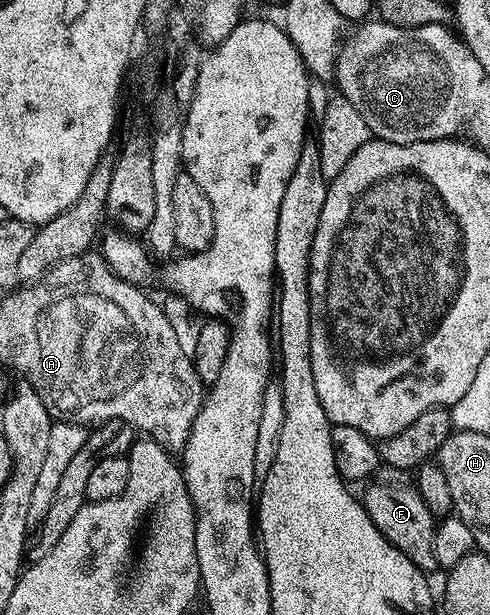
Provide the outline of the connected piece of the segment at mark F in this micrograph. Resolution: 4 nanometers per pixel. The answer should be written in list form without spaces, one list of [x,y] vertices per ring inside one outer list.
[[[378,483],[379,485],[368,484],[367,490],[361,493],[361,500],[369,519],[401,551],[408,559],[424,573],[431,575],[439,569],[437,555],[433,549],[433,539],[435,538],[435,526],[437,518],[434,513],[429,511],[425,499],[421,499],[418,489],[410,484],[404,483]]]

